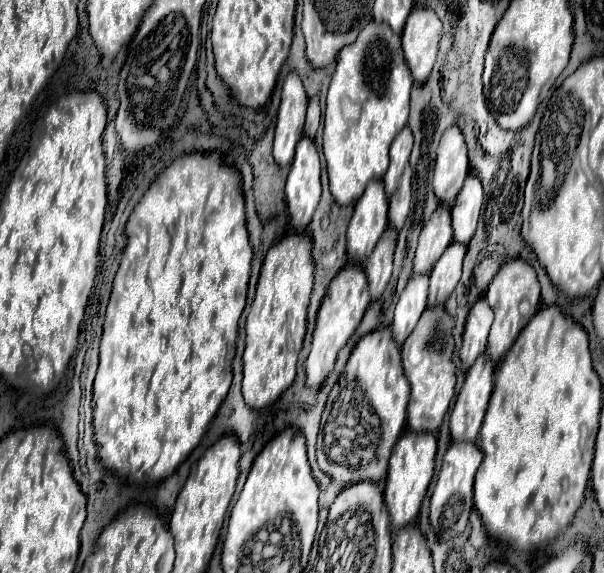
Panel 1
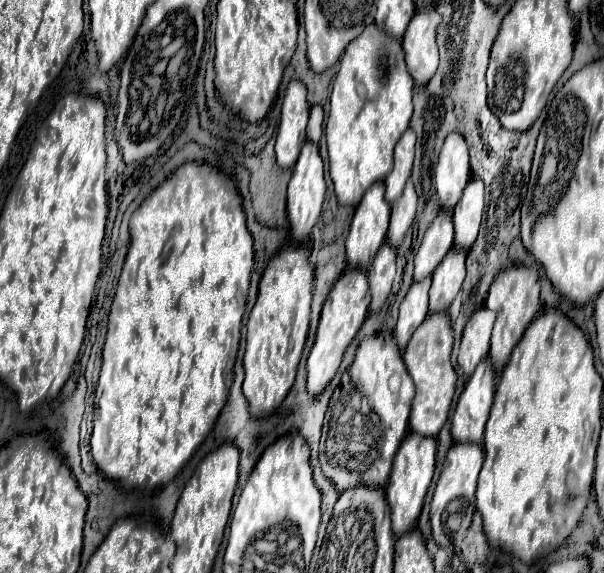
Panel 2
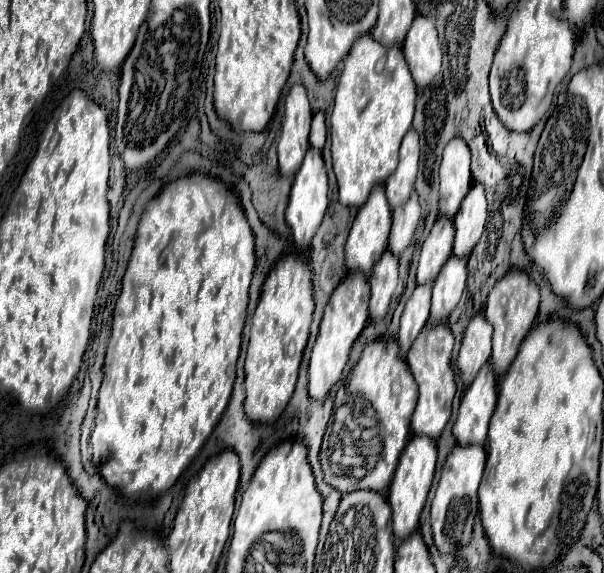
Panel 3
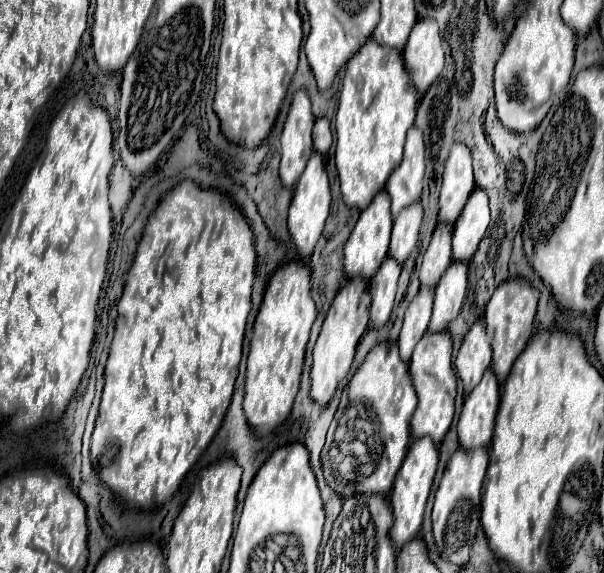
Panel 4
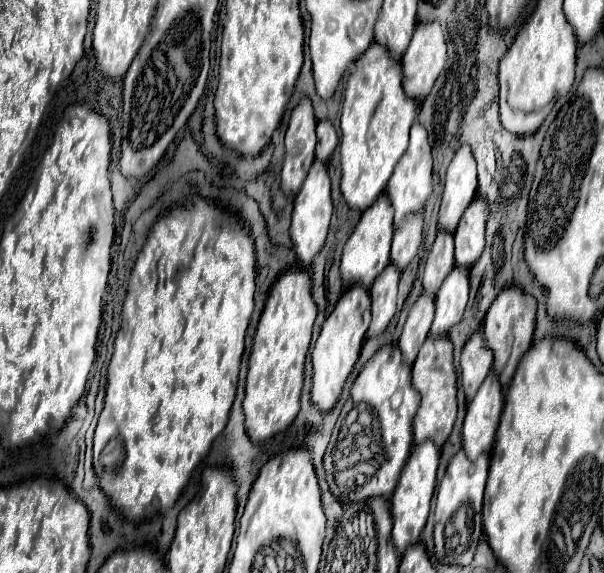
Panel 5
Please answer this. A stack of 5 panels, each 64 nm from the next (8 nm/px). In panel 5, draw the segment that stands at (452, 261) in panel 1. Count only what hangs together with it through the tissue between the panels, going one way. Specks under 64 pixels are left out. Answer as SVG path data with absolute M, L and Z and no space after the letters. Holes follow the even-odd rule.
M454 268L440 292L436 292L436 314L430 328L432 336L448 334L448 330L460 322L468 302L468 268Z

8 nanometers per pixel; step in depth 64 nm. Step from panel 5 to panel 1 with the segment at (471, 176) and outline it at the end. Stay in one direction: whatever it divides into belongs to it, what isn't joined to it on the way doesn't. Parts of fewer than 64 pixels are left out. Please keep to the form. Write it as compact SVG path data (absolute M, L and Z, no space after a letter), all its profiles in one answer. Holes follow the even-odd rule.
M458 126L446 128L438 144L438 156L436 156L434 180L432 180L434 194L438 196L438 200L452 204L468 172L470 168L468 168L464 136Z

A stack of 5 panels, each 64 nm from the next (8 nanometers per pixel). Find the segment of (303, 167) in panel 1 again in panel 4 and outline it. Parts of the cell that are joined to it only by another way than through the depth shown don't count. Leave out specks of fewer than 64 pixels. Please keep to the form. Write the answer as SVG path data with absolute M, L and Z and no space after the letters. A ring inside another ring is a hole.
M312 152L300 180L296 182L296 188L294 188L294 196L292 196L292 202L290 202L290 210L288 210L288 228L290 228L290 236L300 252L300 256L306 260L320 234L322 234L322 228L324 228L324 222L328 218L328 212L330 212L330 184L328 184L328 174L324 170L324 160L318 152Z

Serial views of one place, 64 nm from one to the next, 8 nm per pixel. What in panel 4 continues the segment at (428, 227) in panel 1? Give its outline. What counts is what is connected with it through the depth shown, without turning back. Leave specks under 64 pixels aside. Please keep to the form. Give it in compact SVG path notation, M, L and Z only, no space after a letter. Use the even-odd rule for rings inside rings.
M438 222L422 258L420 284L436 286L436 282L450 264L452 264L452 226Z

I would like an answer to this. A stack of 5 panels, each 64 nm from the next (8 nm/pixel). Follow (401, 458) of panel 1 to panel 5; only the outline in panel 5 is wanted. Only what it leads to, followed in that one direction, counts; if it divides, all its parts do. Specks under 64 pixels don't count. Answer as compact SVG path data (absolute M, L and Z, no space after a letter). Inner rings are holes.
M426 440L424 444L416 444L410 452L406 466L402 468L396 492L392 496L392 516L394 516L392 542L398 552L404 552L406 546L414 544L420 538L420 532L428 518L430 498L436 486L436 470L438 470L438 448L432 444L432 440Z

